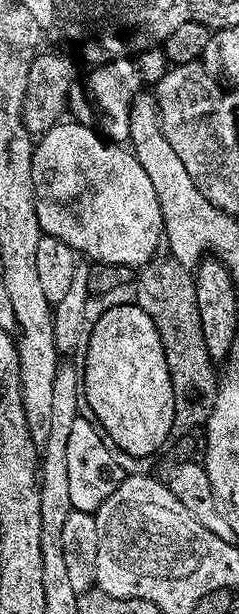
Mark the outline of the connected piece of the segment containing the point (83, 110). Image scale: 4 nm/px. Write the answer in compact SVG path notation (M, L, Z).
M149 49L138 55L137 60L126 58L124 60L111 59L108 63L102 63L94 67L93 73L85 80L85 88L81 82L74 83L69 90L68 111L73 112L72 119L79 124L86 124L93 129L98 136L110 142L125 142L129 139L129 110L133 106L133 100L142 91L141 76L156 84L161 80L167 70L167 61L160 49Z

